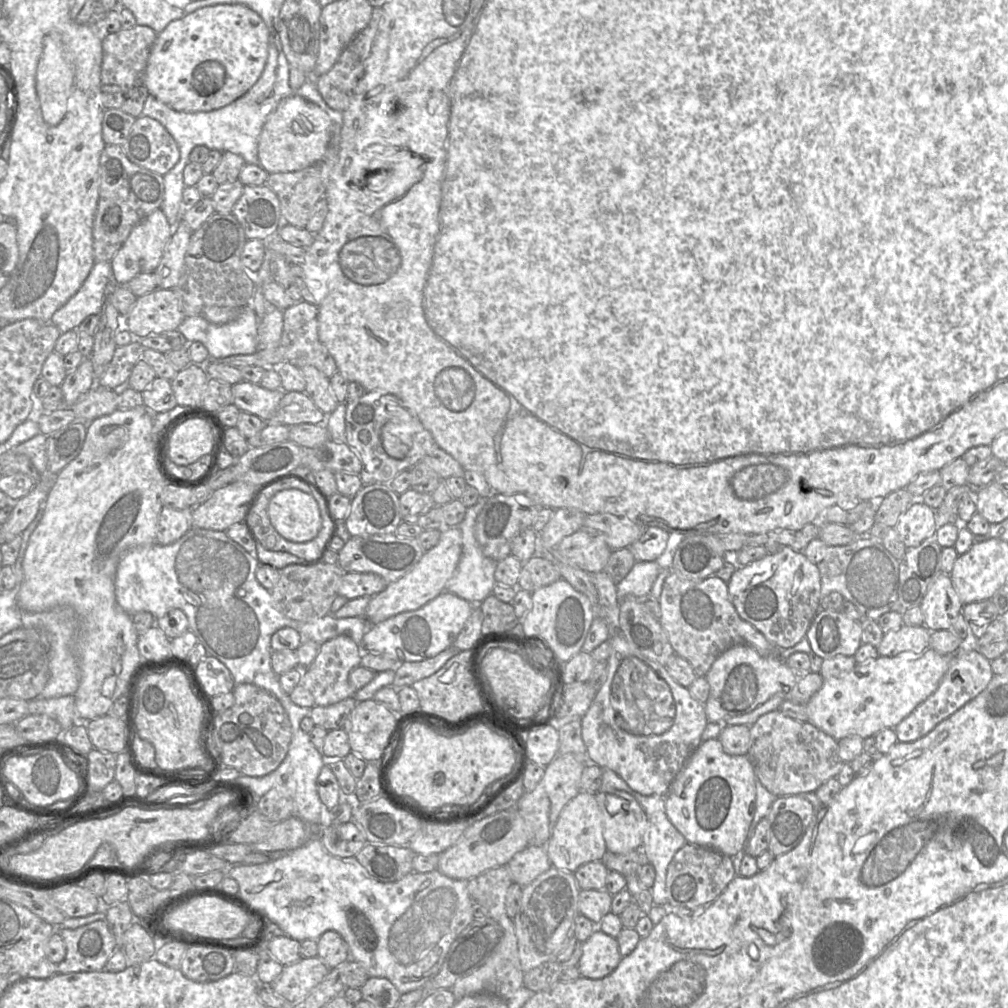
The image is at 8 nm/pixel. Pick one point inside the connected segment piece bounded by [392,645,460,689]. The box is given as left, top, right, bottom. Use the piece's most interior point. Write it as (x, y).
(406, 673)

